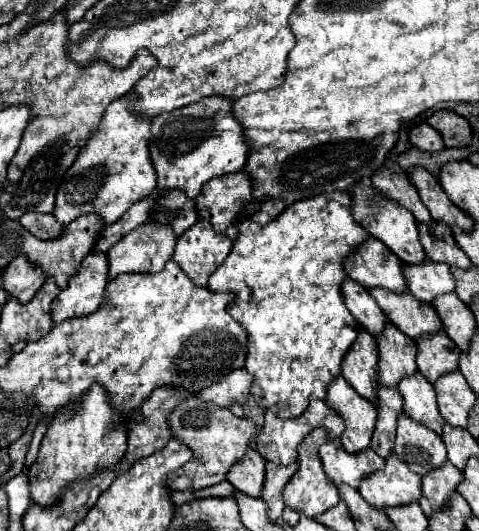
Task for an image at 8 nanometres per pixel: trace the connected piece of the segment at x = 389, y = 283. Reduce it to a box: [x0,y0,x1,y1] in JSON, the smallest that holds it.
[348,237,410,295]

